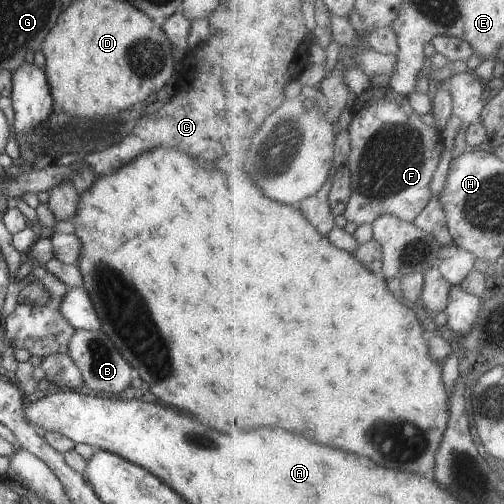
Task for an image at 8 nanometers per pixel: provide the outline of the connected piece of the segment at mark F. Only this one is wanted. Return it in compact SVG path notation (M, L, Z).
M391 86L369 88L356 98L352 114L350 129L353 144L350 150L350 166L353 170L353 195L344 215L348 221L354 221L358 225L374 225L381 216L389 214L415 222L435 197L432 182L438 172L442 152L446 148L444 137L436 127L428 126L422 120L422 115L412 106L408 96L404 96Z

